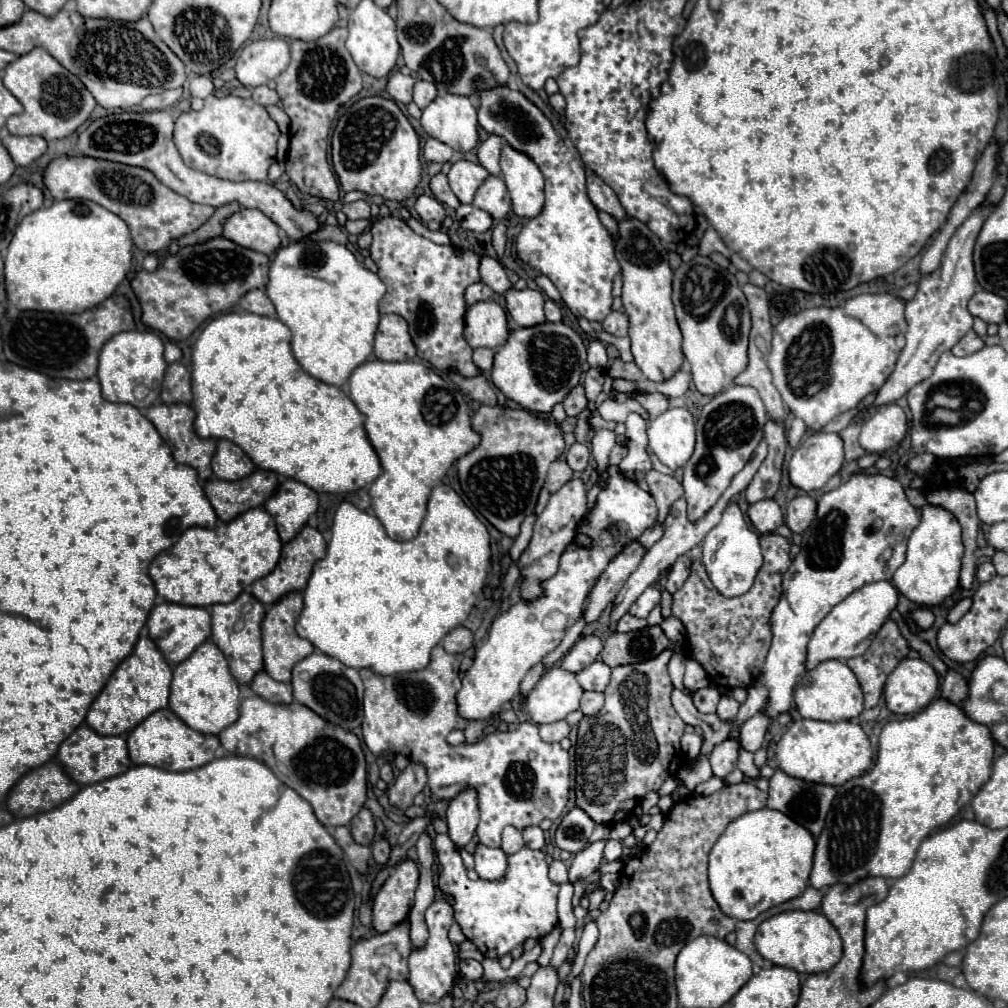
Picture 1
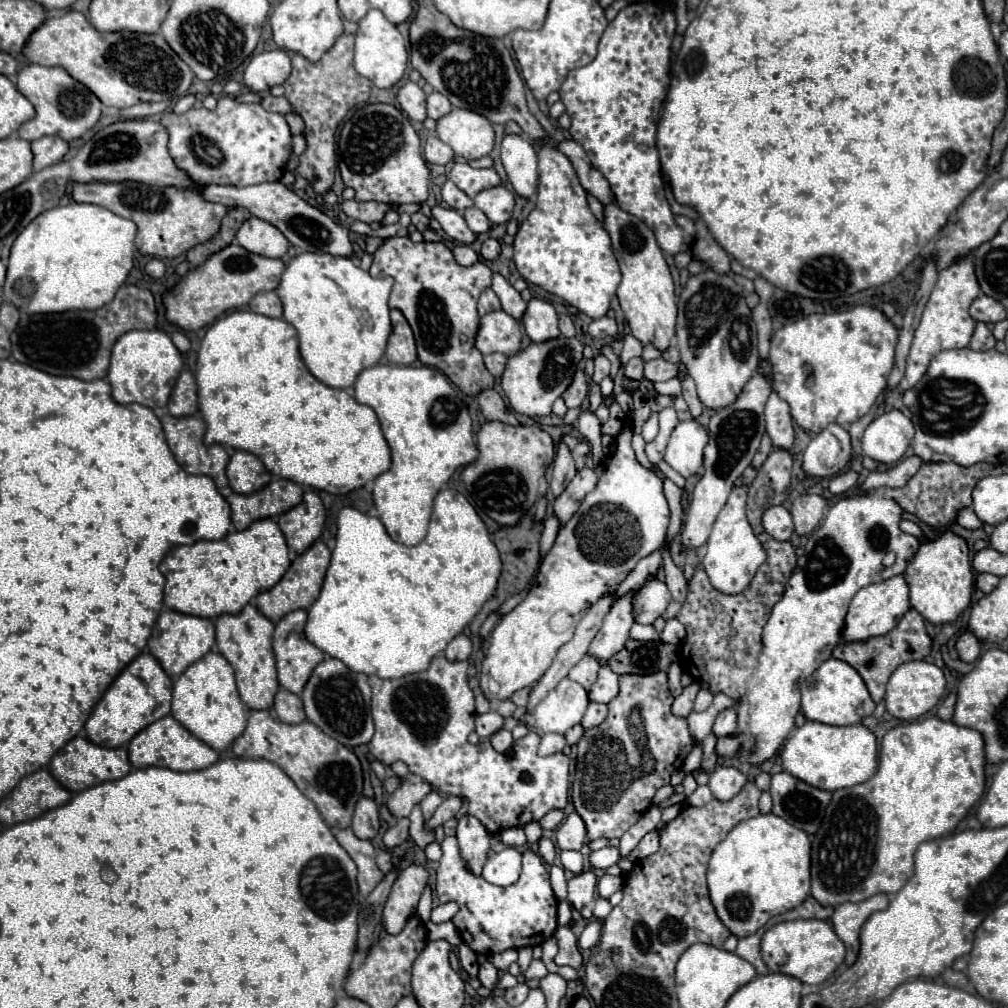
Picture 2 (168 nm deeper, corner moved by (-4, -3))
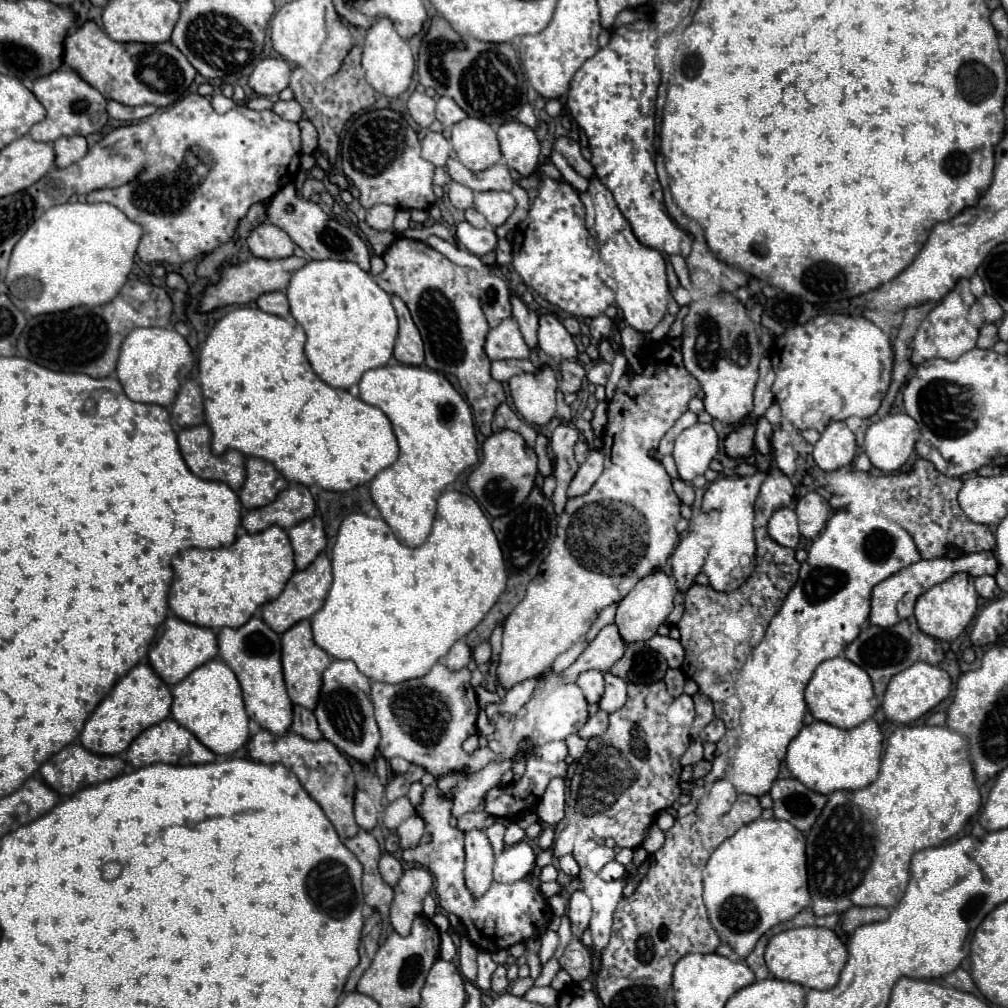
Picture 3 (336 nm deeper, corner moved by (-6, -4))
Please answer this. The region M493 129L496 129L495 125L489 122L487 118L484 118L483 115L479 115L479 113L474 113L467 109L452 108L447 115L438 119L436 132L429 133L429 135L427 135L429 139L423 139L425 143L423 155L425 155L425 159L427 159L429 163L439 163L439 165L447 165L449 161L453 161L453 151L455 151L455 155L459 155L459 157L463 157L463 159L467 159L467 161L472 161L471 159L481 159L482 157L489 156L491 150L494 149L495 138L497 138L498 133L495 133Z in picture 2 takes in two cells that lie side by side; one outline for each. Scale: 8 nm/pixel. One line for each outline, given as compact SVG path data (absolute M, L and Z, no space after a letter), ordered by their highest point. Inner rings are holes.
M452 108L447 115L438 119L435 133L443 143L446 143L455 151L455 155L459 155L467 161L472 161L471 159L489 156L491 150L494 149L495 138L497 138L498 133L495 133L493 129L496 129L495 125L484 118L483 115L467 109Z
M429 133L429 139L423 139L425 147L423 147L423 155L429 163L439 163L439 165L447 165L449 161L453 161L453 149L443 143L436 133Z

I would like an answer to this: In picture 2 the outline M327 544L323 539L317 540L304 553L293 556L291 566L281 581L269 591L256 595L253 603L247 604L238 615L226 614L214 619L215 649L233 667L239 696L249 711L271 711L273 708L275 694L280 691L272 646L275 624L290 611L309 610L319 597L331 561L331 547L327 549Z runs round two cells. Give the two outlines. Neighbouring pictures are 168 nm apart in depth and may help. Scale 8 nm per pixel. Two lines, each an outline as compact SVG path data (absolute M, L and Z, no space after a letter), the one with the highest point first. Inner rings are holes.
M323 539L317 540L309 549L305 550L301 555L293 556L293 560L289 570L283 575L281 581L264 593L255 596L253 604L256 609L267 617L271 623L276 624L283 616L288 615L290 611L296 609L309 610L317 597L319 597L321 587L325 581L326 571L331 561L331 547L327 545L327 541Z
M253 603L247 604L238 615L226 614L217 617L214 619L214 624L216 629L215 649L233 667L241 701L249 711L271 711L275 694L280 691L276 658L272 646L275 624L263 616Z

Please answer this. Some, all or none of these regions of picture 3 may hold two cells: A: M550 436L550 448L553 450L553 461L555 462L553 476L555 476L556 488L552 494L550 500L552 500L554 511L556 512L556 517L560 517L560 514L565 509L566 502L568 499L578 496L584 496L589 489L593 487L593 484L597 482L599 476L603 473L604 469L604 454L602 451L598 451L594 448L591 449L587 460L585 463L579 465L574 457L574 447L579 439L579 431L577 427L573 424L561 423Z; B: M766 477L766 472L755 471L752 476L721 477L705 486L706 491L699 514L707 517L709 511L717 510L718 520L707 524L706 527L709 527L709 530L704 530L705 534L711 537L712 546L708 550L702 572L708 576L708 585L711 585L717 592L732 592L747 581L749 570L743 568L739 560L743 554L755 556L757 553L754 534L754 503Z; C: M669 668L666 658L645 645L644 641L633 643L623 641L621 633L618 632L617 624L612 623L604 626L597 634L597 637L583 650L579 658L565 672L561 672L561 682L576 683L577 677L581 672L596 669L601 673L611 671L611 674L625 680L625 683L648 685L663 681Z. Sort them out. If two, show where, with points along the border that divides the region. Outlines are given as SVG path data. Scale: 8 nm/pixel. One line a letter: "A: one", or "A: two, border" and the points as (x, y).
A: two, border (580, 465), (568, 483), (565, 492), (568, 498)
B: one
C: two, border (626, 643), (622, 655), (610, 668), (611, 670)

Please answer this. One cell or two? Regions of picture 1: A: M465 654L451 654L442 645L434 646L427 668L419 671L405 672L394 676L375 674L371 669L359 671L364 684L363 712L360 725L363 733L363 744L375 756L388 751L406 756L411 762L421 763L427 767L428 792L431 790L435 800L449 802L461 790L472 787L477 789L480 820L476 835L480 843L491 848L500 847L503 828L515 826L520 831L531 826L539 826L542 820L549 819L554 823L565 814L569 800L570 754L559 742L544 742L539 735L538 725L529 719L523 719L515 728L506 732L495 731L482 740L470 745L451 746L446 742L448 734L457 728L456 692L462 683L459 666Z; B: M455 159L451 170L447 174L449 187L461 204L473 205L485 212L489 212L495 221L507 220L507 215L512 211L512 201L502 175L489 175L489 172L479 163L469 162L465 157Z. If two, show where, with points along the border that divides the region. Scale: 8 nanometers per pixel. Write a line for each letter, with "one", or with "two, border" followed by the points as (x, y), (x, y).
A: one
B: two, border (489, 175), (476, 189), (472, 204)

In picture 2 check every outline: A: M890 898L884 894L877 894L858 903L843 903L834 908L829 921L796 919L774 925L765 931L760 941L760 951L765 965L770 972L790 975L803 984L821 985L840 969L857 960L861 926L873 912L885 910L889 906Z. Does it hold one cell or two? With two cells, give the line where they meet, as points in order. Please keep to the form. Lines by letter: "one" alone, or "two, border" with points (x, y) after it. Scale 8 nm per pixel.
A: two, border (829, 921), (834, 932), (844, 944), (845, 957), (843, 963), (845, 965)

